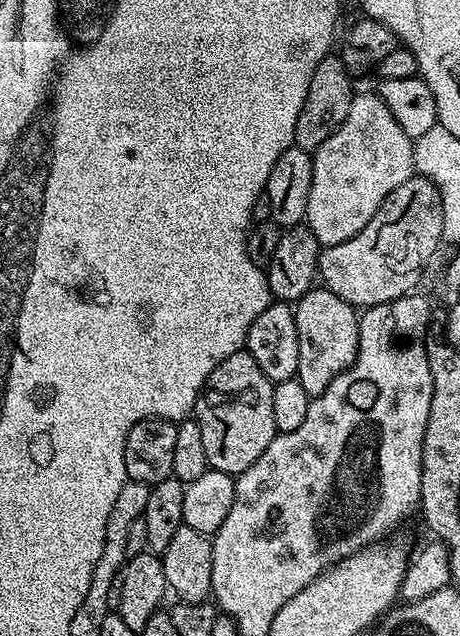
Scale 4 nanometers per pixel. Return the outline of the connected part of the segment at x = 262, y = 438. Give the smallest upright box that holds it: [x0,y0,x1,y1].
[192,348,278,476]

